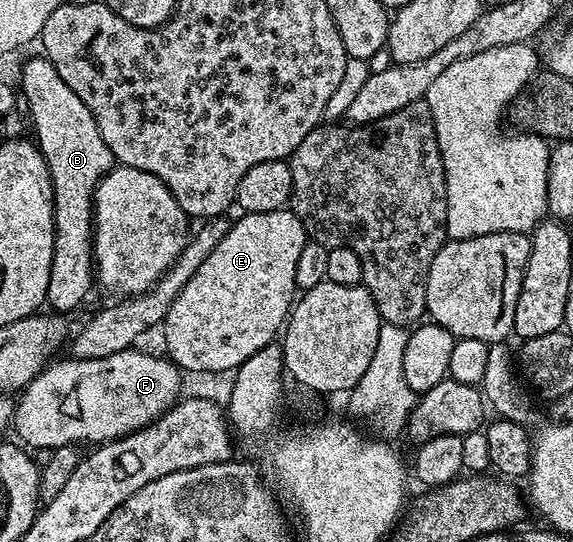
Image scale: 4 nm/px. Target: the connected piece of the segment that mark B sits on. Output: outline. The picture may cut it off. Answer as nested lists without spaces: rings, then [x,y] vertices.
[[[46,57],[28,59],[21,68],[18,86],[27,98],[31,123],[35,126],[34,142],[45,157],[49,177],[53,181],[53,265],[49,269],[46,306],[55,313],[68,313],[87,299],[93,287],[95,258],[93,228],[95,225],[95,190],[101,180],[116,166],[101,129],[89,113],[85,101],[61,81],[61,73],[53,69]]]

